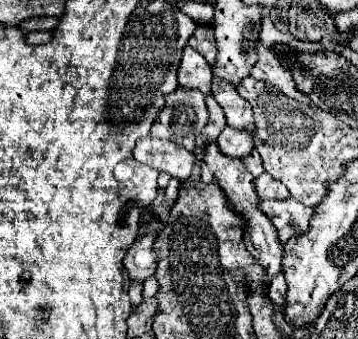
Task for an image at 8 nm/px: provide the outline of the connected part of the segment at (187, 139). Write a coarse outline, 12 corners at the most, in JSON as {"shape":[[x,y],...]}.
{"shape":[[166,95],[150,135],[194,151],[206,125],[204,95]]}

